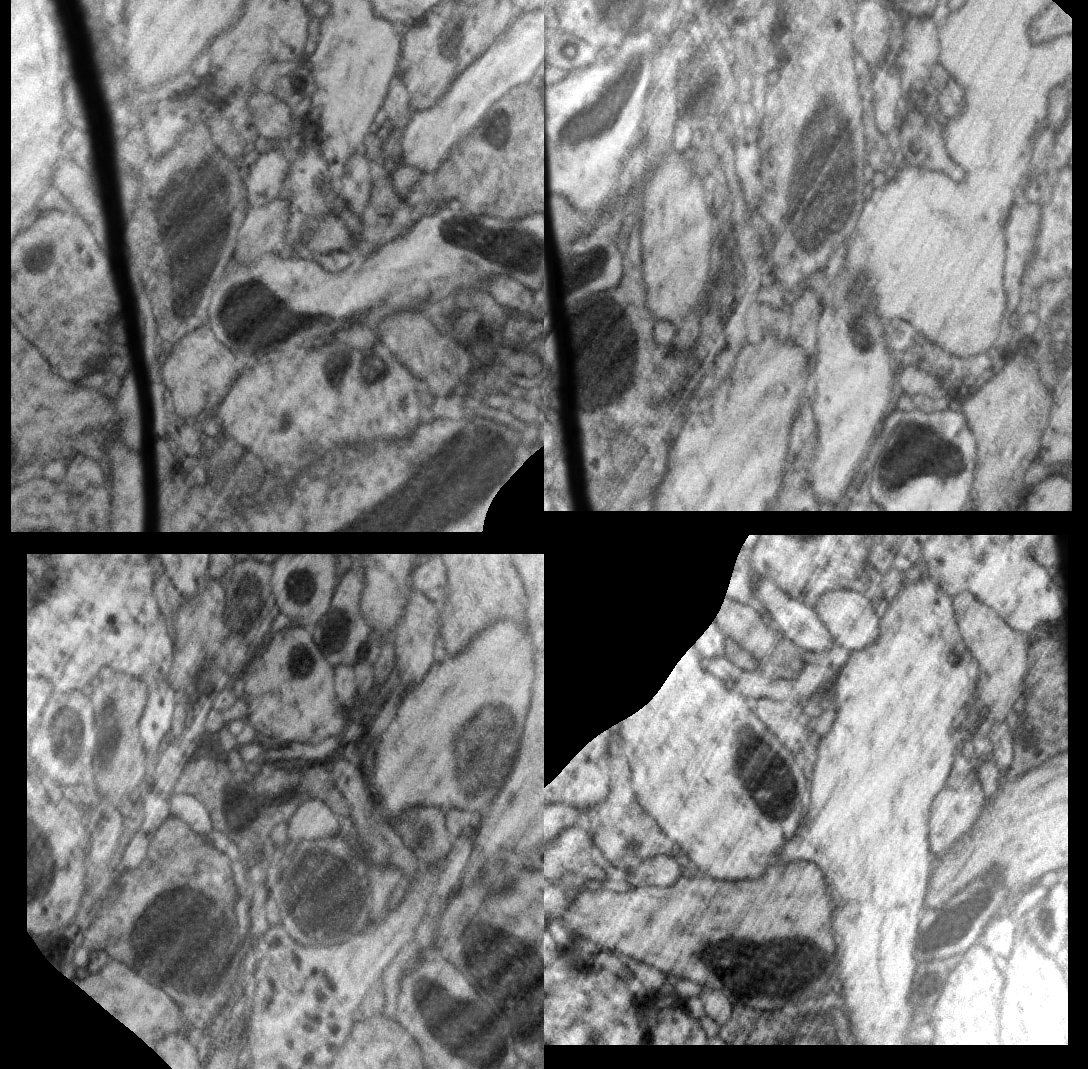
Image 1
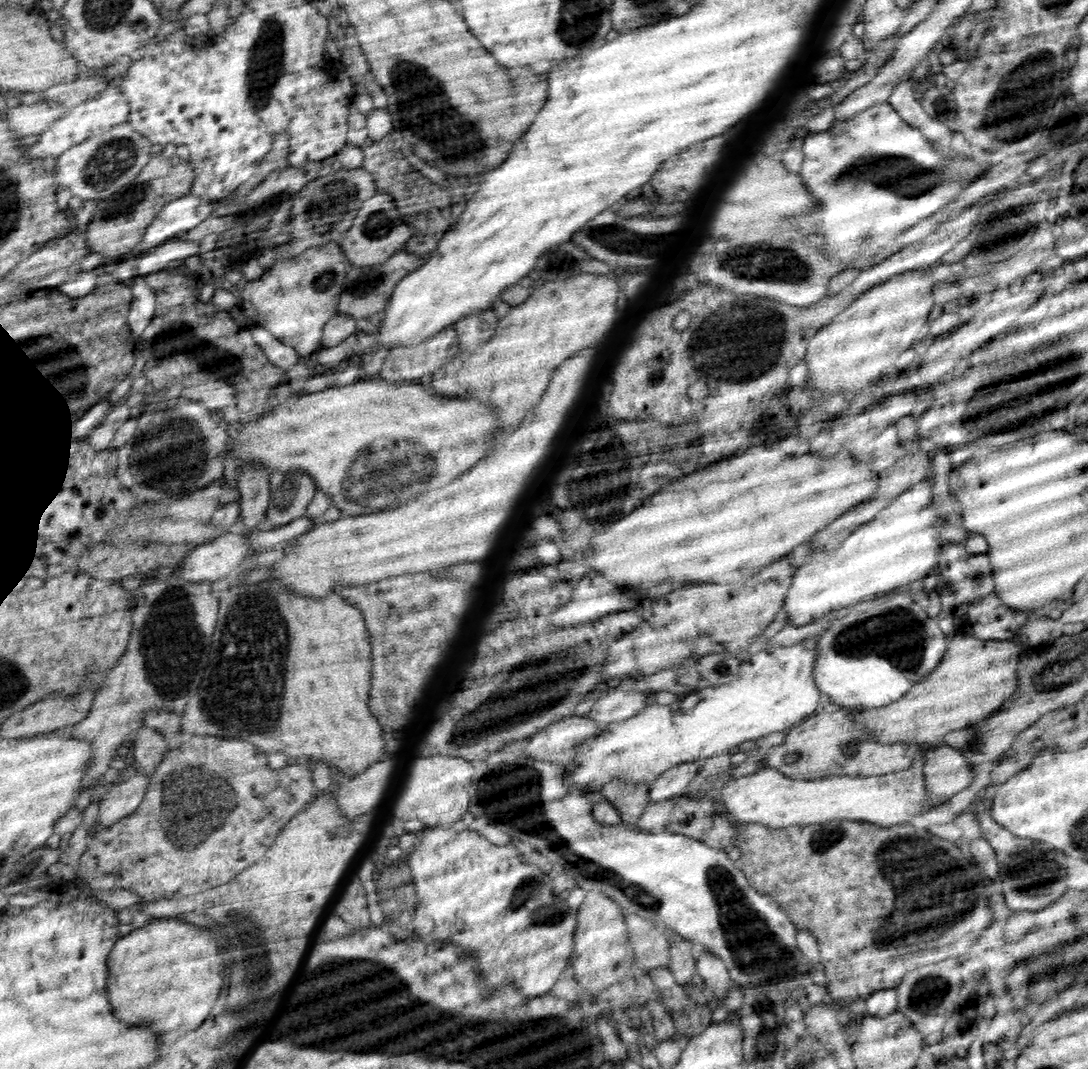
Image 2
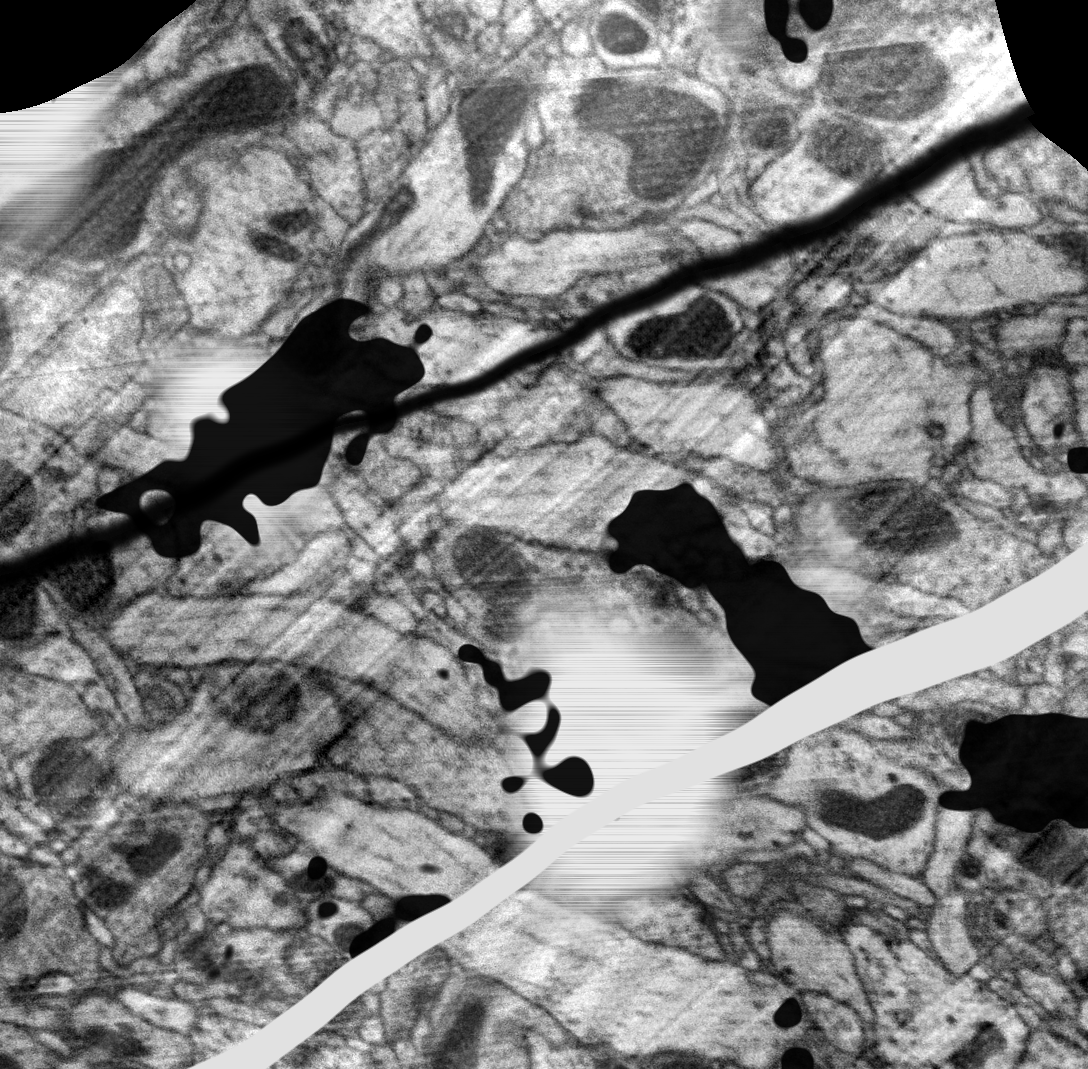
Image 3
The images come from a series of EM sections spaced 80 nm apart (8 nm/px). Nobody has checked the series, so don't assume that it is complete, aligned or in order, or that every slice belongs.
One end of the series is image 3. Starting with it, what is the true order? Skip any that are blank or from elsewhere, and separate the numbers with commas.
3, 2, 1

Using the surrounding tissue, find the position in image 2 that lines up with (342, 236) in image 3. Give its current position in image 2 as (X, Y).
(576, 890)

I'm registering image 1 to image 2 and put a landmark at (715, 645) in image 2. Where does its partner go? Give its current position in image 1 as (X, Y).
(279, 74)

